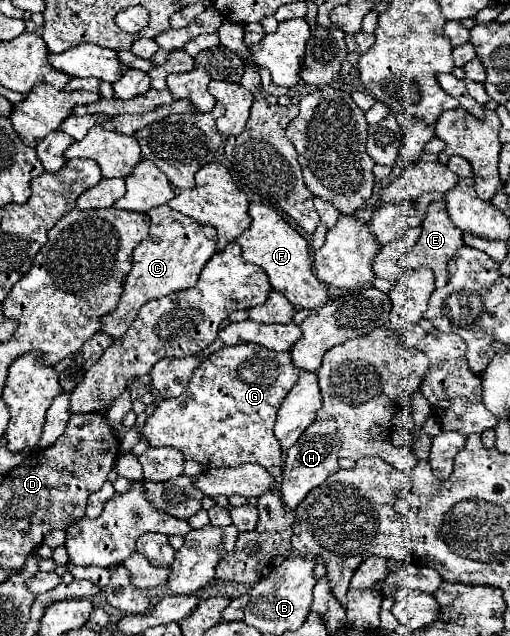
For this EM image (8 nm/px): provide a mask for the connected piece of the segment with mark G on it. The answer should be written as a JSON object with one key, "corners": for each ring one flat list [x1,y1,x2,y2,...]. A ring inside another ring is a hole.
{"corners":[[238,344,224,346,222,350,210,354,194,372,186,392,172,400,162,400,152,416,148,416,142,436,150,446,174,446,186,460,198,462,202,468,220,466,240,466,244,462,260,464,272,476,272,492,280,490,282,484,282,448,274,436,274,420,280,402,298,382,298,370,292,366,290,352,274,352,258,344]]}

